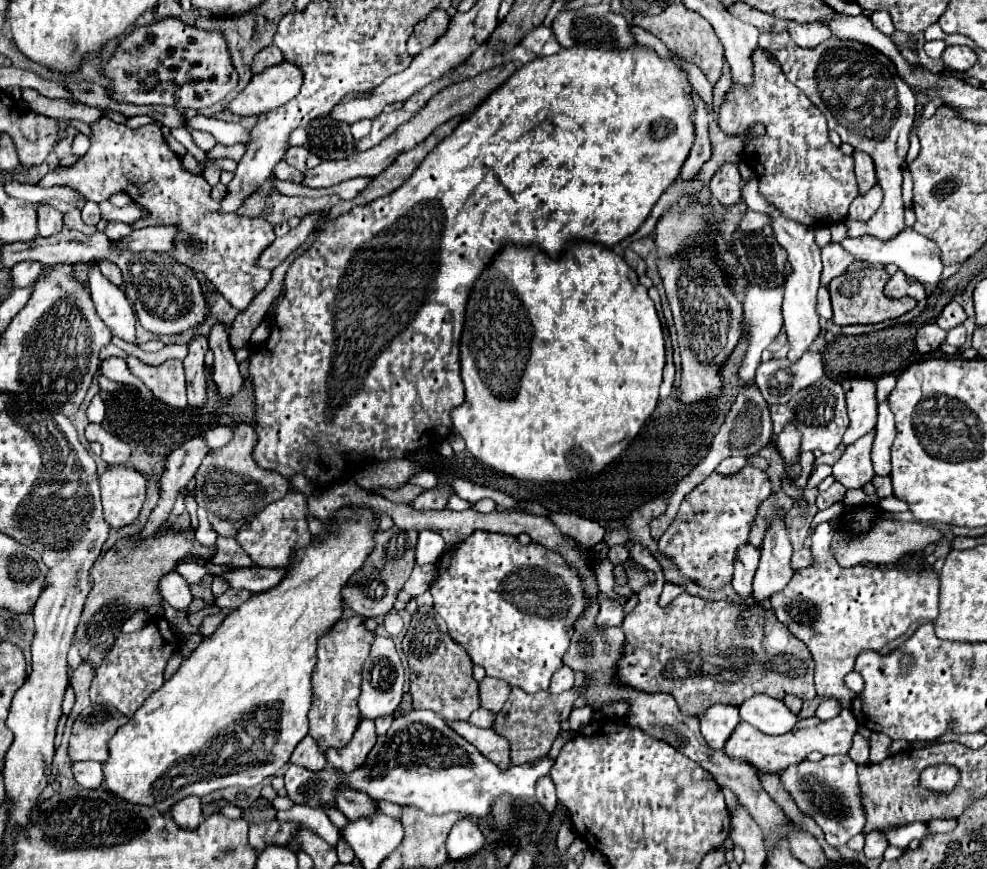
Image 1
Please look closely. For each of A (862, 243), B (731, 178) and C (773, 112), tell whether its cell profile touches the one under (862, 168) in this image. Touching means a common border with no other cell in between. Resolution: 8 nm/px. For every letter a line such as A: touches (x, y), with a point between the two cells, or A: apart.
A: apart
B: apart
C: touches (855, 173)

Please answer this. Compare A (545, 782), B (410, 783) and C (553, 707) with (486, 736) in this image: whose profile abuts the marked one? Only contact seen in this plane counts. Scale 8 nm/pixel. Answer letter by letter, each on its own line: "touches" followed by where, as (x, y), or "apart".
A: apart
B: touches (475, 747)
C: touches (506, 743)

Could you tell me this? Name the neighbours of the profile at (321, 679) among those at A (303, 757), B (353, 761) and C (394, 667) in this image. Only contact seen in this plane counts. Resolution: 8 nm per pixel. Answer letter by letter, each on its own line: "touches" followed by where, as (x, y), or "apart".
A: touches (316, 742)
B: touches (349, 739)
C: touches (362, 677)

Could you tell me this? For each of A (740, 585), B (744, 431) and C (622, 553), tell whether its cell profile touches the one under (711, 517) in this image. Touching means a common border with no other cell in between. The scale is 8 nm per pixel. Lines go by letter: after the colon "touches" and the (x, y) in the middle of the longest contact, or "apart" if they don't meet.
A: touches (735, 559)
B: touches (681, 501)
C: apart

